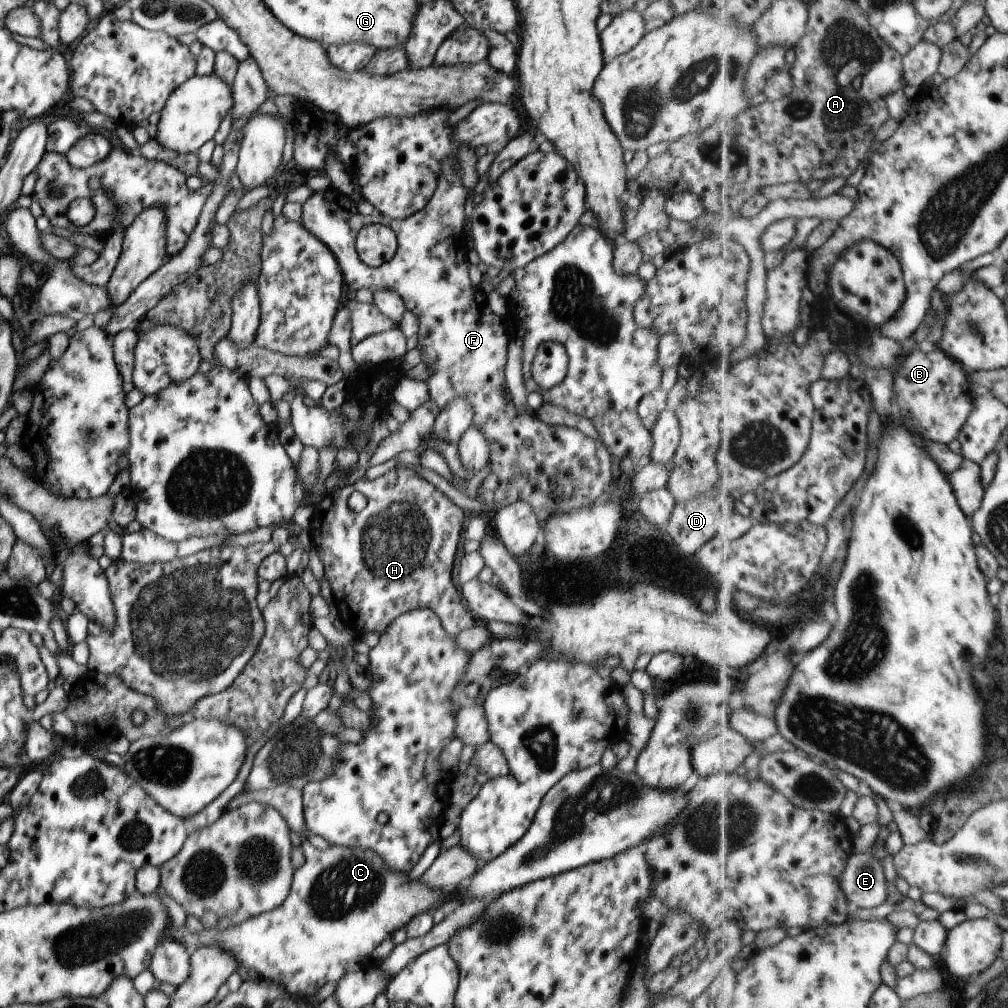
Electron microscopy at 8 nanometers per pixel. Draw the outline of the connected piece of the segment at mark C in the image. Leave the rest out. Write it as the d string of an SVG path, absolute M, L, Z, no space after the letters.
M308 839L302 840L301 847L305 856L304 864L295 869L290 894L280 906L226 930L203 928L202 932L190 932L186 923L182 928L176 928L171 920L171 938L182 943L185 948L220 946L232 954L240 966L254 970L259 978L274 980L282 984L289 994L306 998L317 994L324 984L338 982L347 972L362 970L360 963L364 962L364 958L371 958L376 946L391 939L396 930L405 927L415 916L455 906L453 904L457 897L454 892L432 890L419 879L412 880L410 872L390 870L382 856L378 856L374 850L346 846L331 846L320 850L312 846Z

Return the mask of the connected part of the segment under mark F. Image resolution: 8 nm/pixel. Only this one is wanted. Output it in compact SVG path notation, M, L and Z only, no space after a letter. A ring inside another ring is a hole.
M444 160L440 164L440 172L437 175L436 190L428 204L405 219L390 219L382 216L382 213L377 210L372 215L362 215L356 209L357 203L332 185L325 190L314 191L302 206L302 226L332 251L340 265L342 278L344 277L350 289L366 288L373 293L378 290L396 292L404 301L405 309L418 316L420 322L417 348L422 362L425 362L430 369L430 375L426 380L430 398L413 410L410 418L404 424L400 424L396 432L390 432L389 436L379 442L370 458L369 465L382 464L395 458L404 450L416 450L421 446L422 436L432 431L434 420L448 406L448 402L452 402L454 398L466 398L474 410L472 426L480 428L484 436L488 438L488 444L491 444L489 467L490 472L498 478L494 500L500 507L516 504L519 500L528 502L536 512L572 510L594 505L597 498L609 490L616 478L616 460L613 459L602 440L587 437L576 427L546 424L540 420L536 412L530 412L528 406L525 412L518 410L512 398L506 395L504 366L506 366L506 354L512 329L505 316L492 312L491 306L483 297L482 290L480 287L475 287L469 277L468 253L470 249L464 232L466 218L464 210L469 190L464 188L458 160ZM375 224L388 226L394 230L399 247L392 260L380 267L369 267L360 260L355 249L355 242L364 226Z

